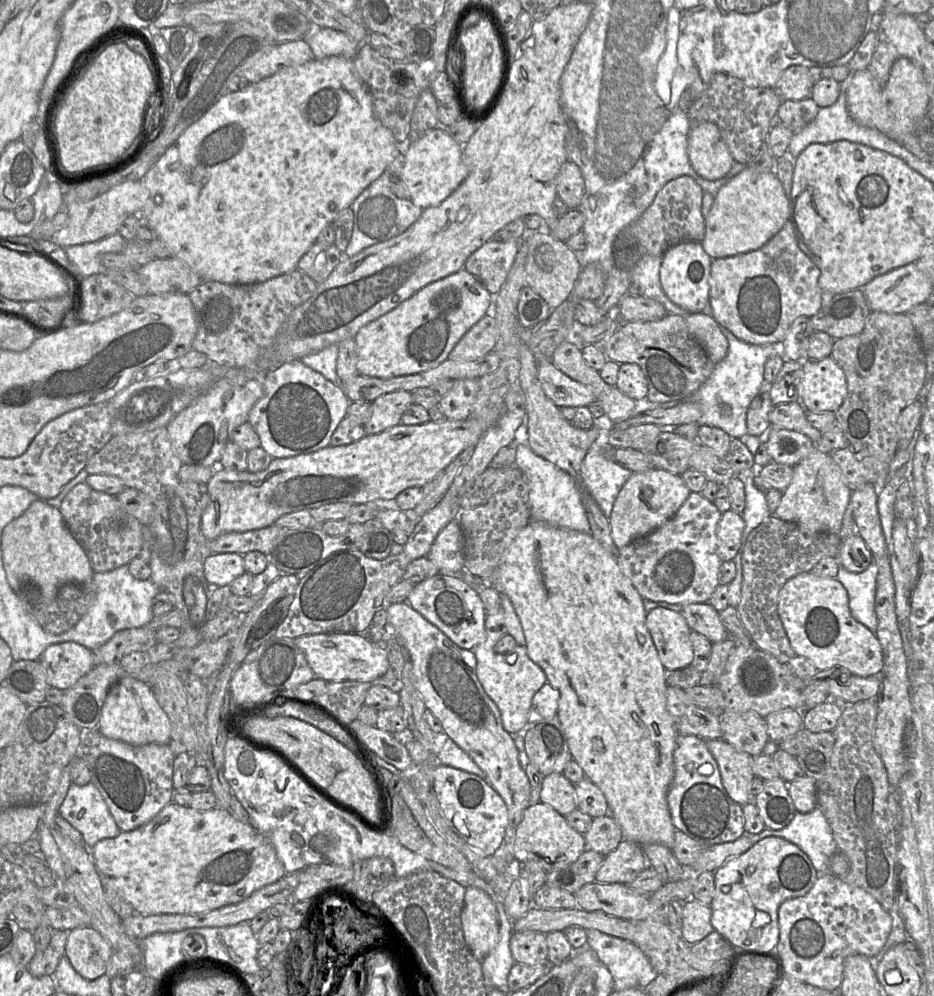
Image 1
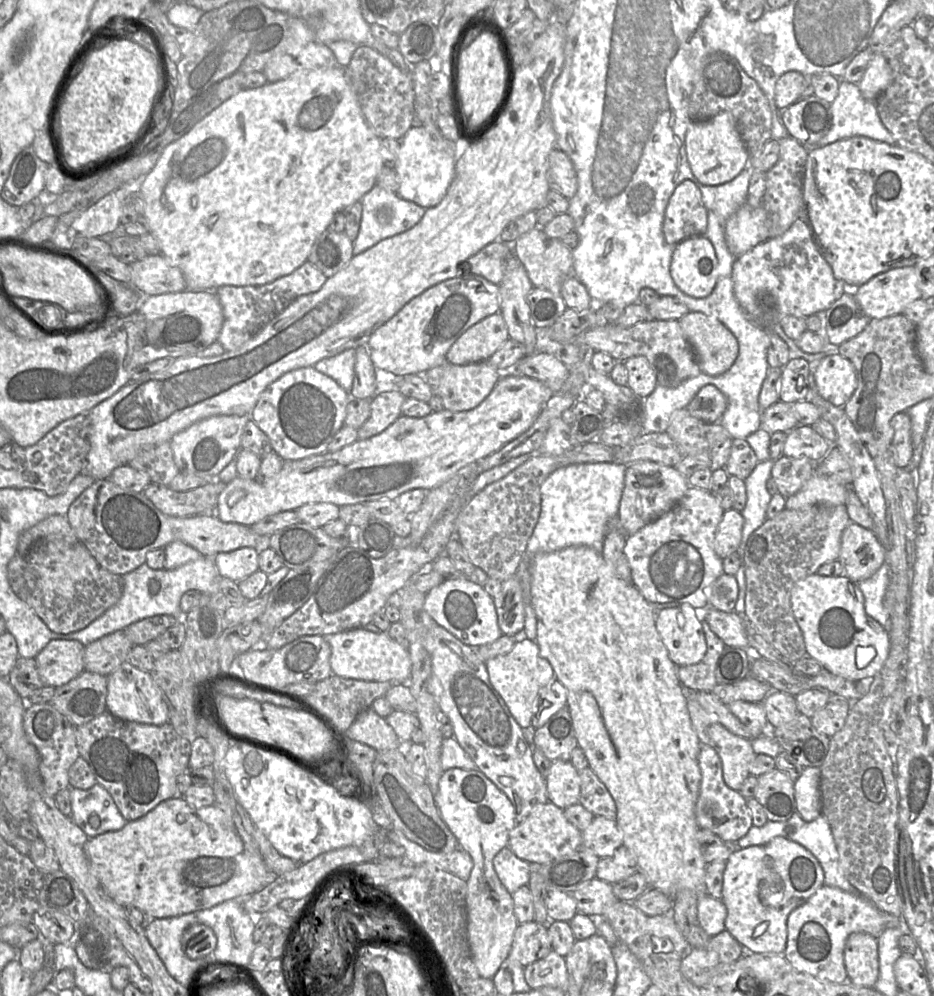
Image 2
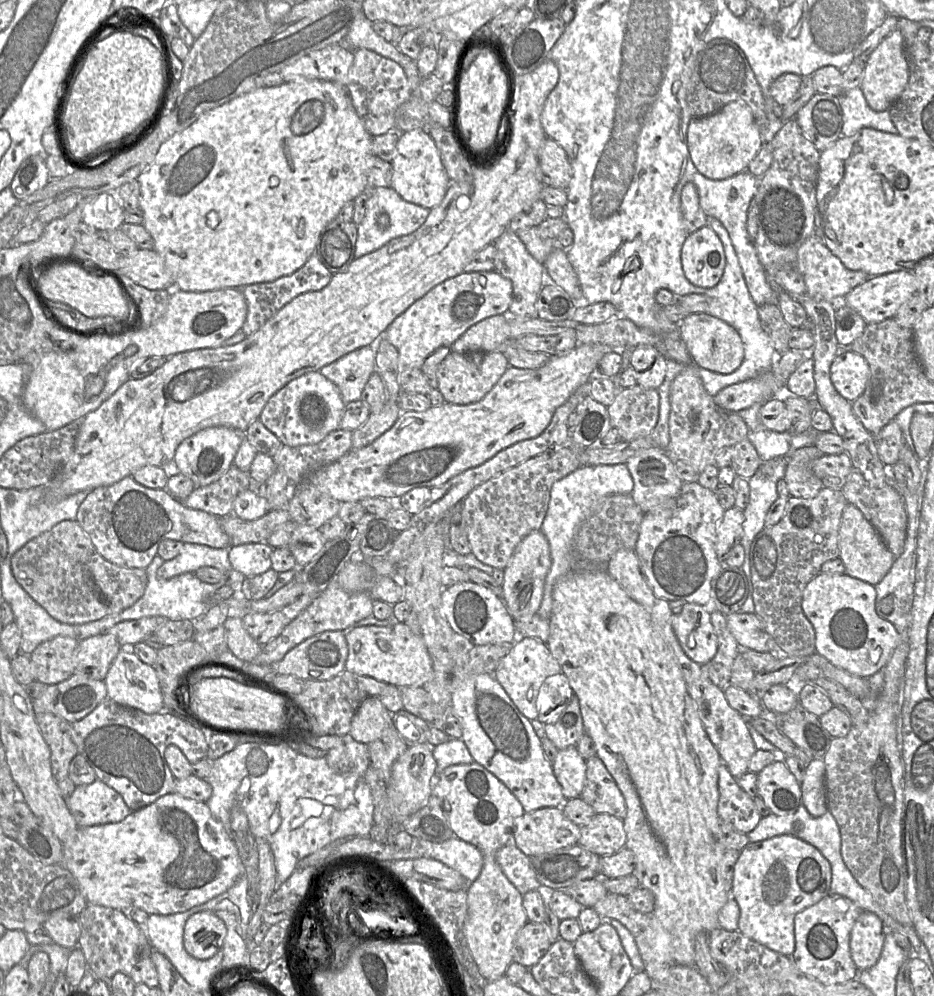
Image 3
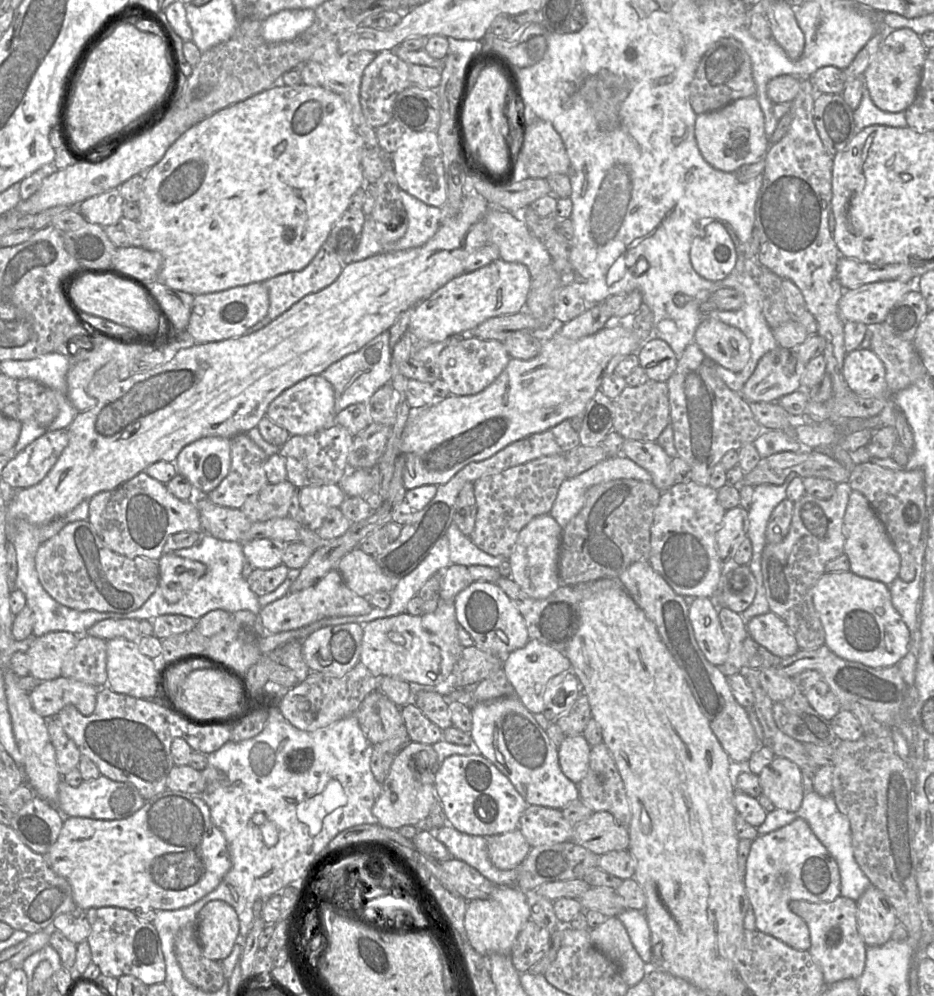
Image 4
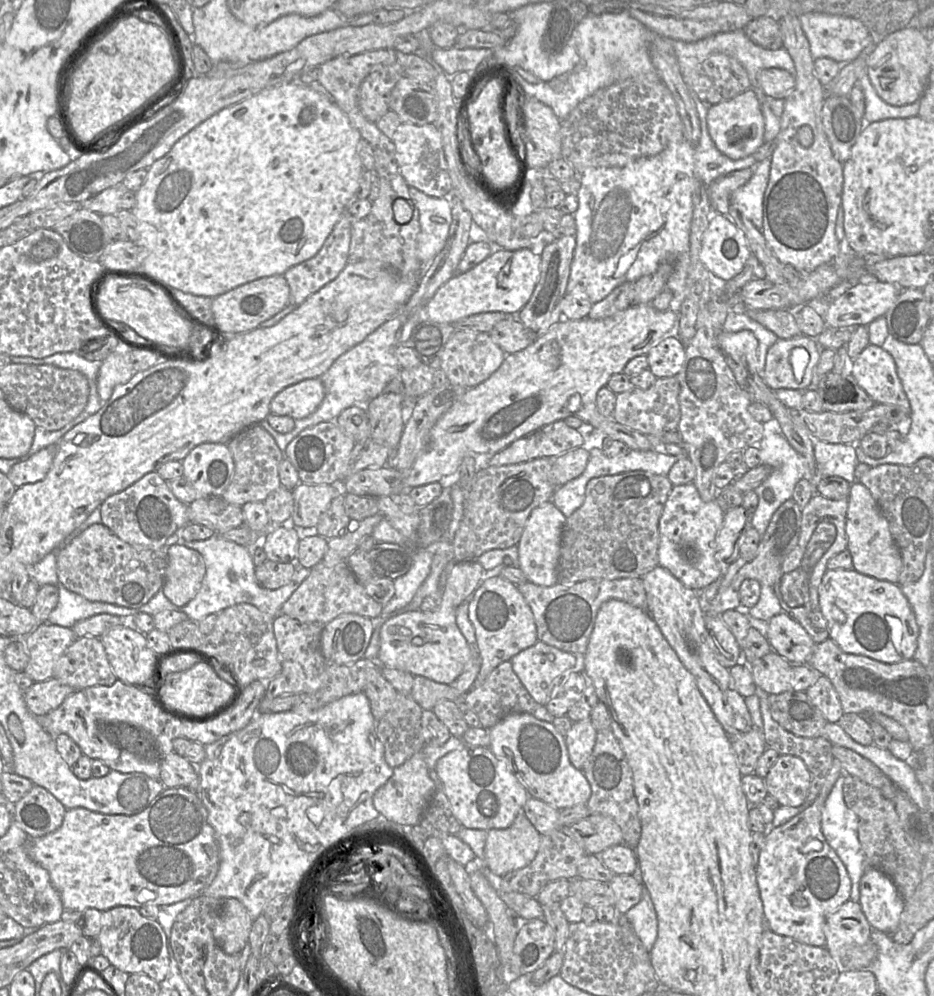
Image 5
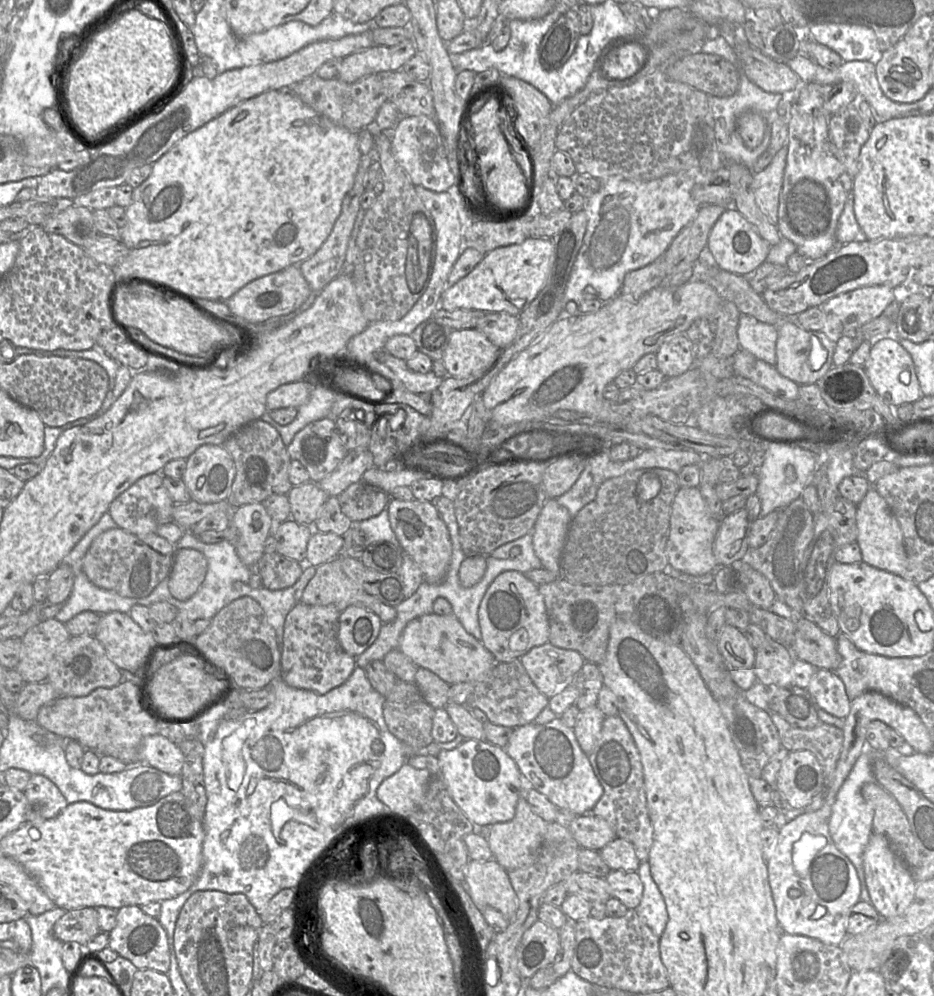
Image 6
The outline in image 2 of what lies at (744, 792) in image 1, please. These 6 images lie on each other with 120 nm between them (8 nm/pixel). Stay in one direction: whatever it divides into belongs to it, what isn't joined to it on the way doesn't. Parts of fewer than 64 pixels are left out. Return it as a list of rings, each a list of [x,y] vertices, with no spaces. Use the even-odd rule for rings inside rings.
[[[689,700],[687,708],[701,745],[710,746],[720,757],[724,782],[732,790],[740,791],[744,781],[750,776],[750,763],[756,757],[751,741],[711,721],[697,701]]]

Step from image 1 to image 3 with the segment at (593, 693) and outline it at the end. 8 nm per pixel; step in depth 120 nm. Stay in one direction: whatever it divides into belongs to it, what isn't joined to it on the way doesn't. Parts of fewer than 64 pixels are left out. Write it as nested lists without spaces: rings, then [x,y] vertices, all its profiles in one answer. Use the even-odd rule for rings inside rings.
[[[608,571],[575,573],[561,578],[553,589],[553,604],[549,624],[550,634],[546,645],[560,664],[562,673],[568,678],[574,691],[574,697],[577,697],[579,701],[584,733],[593,740],[596,756],[604,763],[625,799],[626,815],[623,819],[626,833],[625,847],[635,855],[636,868],[634,874],[638,878],[640,886],[649,889],[655,896],[655,907],[652,914],[668,933],[669,952],[673,962],[679,965],[695,966],[695,937],[701,932],[710,932],[719,928],[719,912],[731,897],[728,881],[721,872],[721,861],[726,849],[718,841],[718,828],[722,823],[717,812],[719,801],[718,768],[723,762],[722,758],[704,729],[672,649],[654,625],[646,609],[633,600],[620,584],[610,576]]]

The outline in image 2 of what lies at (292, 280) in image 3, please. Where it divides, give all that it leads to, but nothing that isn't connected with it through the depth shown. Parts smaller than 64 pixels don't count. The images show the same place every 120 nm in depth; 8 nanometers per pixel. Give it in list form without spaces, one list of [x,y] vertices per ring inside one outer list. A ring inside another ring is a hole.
[[[306,261],[291,274],[265,285],[221,286],[213,290],[221,304],[224,317],[217,342],[225,351],[241,347],[297,298],[317,292],[327,279],[317,267]]]

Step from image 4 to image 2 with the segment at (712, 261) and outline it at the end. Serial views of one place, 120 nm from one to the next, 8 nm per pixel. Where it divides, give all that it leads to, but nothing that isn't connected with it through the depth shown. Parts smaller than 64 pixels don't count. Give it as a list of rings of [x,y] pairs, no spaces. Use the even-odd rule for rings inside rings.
[[[706,236],[692,237],[677,244],[670,274],[677,287],[694,298],[706,298],[718,279],[715,249]]]

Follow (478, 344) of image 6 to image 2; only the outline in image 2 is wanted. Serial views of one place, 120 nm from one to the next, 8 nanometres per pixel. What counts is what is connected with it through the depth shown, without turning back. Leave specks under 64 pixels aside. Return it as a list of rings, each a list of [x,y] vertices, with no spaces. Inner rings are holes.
[[[487,361],[465,365],[448,364],[440,379],[438,395],[444,409],[452,412],[468,411],[477,407],[493,390],[503,372],[498,371]]]

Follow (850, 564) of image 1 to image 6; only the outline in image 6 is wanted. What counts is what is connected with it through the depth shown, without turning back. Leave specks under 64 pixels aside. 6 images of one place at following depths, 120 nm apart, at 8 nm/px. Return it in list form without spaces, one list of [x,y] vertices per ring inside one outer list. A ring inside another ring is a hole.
[[[874,486],[869,488],[863,500],[857,504],[856,522],[858,529],[856,542],[861,550],[862,561],[903,577],[908,565],[903,533],[888,504]]]

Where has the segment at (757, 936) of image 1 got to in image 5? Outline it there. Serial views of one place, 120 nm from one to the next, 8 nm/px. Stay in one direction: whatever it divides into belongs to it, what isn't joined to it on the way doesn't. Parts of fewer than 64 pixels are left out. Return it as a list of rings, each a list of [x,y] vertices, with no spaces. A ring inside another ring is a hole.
[[[834,758],[817,799],[783,825],[769,829],[755,865],[767,928],[776,934],[791,937],[811,946],[825,947],[823,928],[826,918],[850,900],[851,880],[846,867],[827,843],[821,830],[821,815],[825,801],[843,774],[840,762]],[[810,839],[820,840],[823,844],[822,849],[802,853],[801,847]],[[793,896],[804,897],[808,905],[802,908],[794,906]]]

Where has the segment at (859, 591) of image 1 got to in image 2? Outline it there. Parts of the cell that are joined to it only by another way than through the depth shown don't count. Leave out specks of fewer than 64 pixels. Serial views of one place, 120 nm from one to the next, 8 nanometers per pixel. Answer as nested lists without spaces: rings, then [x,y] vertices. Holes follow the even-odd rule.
[[[884,563],[870,578],[857,583],[864,596],[865,612],[889,633],[890,614],[884,606],[884,596],[890,583],[888,565]]]

